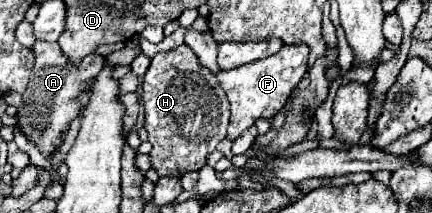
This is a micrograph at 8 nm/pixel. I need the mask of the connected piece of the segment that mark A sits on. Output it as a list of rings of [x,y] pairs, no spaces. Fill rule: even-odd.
[[[37,41],[33,45],[33,51],[35,67],[31,71],[27,91],[23,93],[23,105],[17,109],[17,125],[23,135],[41,151],[41,155],[49,159],[63,143],[71,121],[79,115],[81,103],[77,101],[77,97],[86,90],[87,83],[101,71],[105,59],[97,53],[91,53],[77,67],[71,62],[69,66],[69,60],[61,51],[59,43]]]

